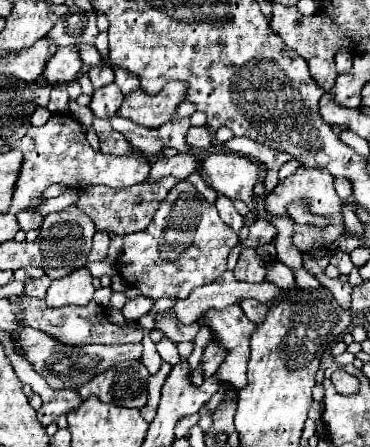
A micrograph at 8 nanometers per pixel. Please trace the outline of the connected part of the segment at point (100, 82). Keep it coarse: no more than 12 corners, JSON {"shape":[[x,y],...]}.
{"shape":[[105,64],[89,68],[93,88],[113,82],[113,70]]}

